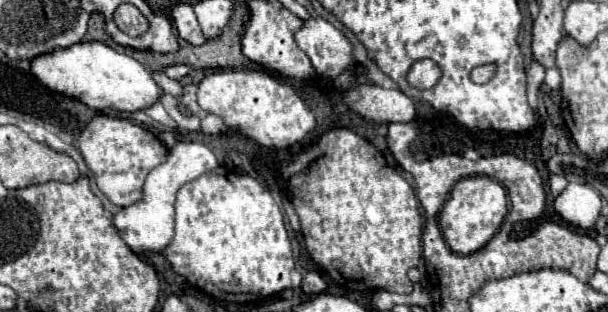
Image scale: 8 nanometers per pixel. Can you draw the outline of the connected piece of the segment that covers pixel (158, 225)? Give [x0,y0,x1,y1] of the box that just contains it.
[113,142,217,252]

